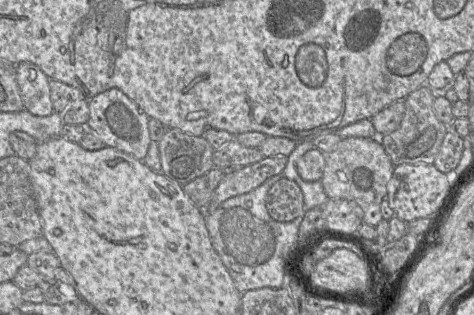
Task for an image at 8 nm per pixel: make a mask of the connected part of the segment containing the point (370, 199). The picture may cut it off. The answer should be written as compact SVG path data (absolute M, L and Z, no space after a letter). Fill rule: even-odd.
M348 137L336 148L324 153L325 168L321 182L329 199L347 199L356 202L363 211L363 223L376 227L383 219L381 202L387 195L394 164L378 138Z

